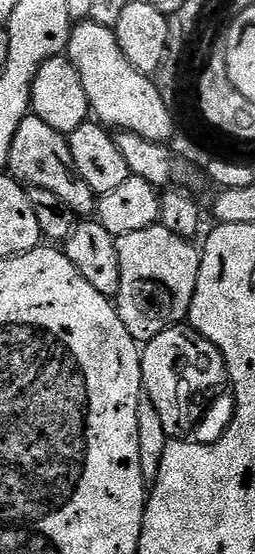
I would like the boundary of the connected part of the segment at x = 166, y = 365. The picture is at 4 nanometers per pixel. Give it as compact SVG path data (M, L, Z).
M179 326L164 330L164 334L156 334L156 338L145 341L140 355L144 395L152 402L152 406L156 406L156 414L160 414L160 422L164 426L167 437L189 437L191 435L189 432L201 422L202 415L209 410L210 403L221 394L222 387L227 387L226 363L220 350L193 328Z

